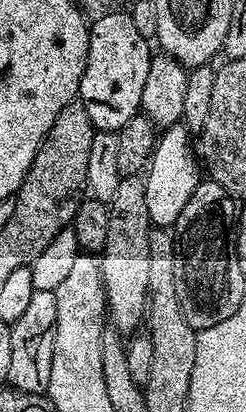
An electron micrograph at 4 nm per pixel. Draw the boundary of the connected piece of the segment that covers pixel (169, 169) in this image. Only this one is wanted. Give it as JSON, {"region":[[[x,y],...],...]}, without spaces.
{"region":[[[185,123],[173,124],[157,137],[154,152],[150,155],[148,171],[144,176],[148,214],[153,227],[169,229],[176,222],[176,218],[180,218],[180,210],[188,206],[188,198],[192,198],[196,186],[200,183],[198,168],[200,172],[200,164],[192,147],[192,133]]]}

